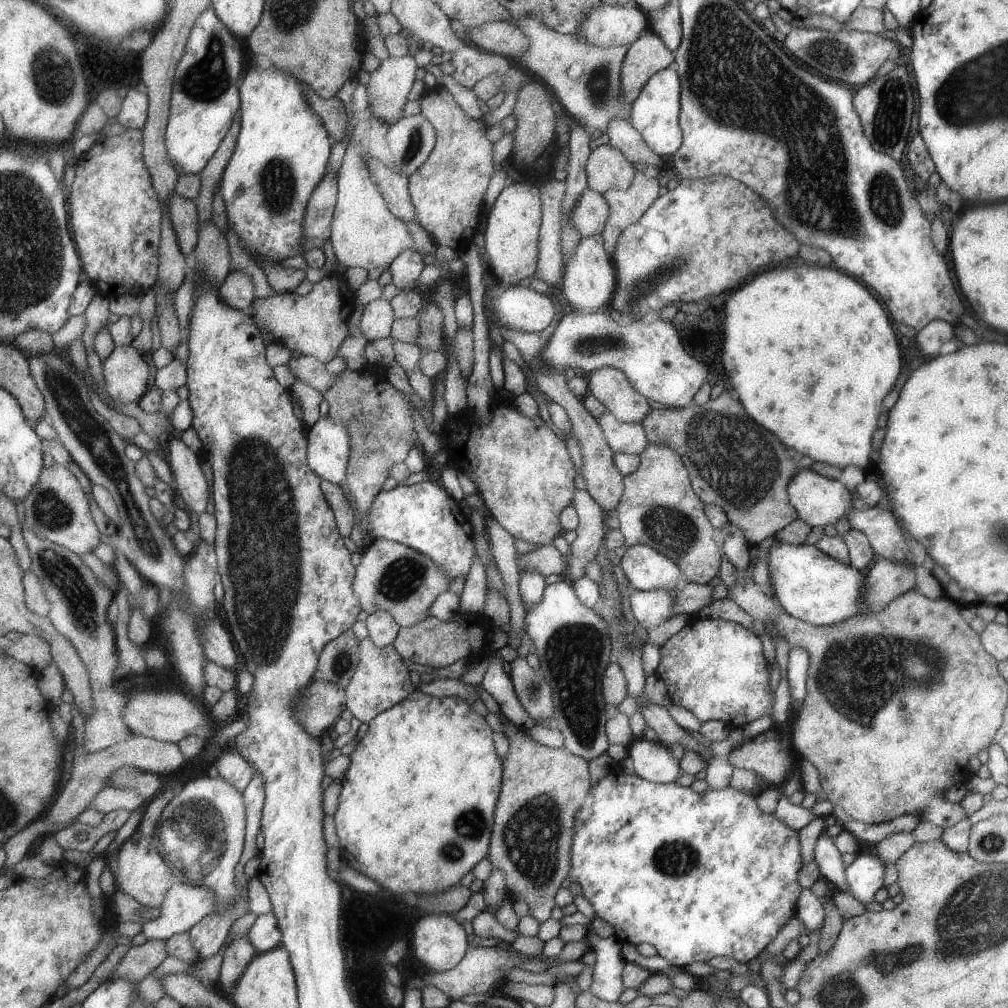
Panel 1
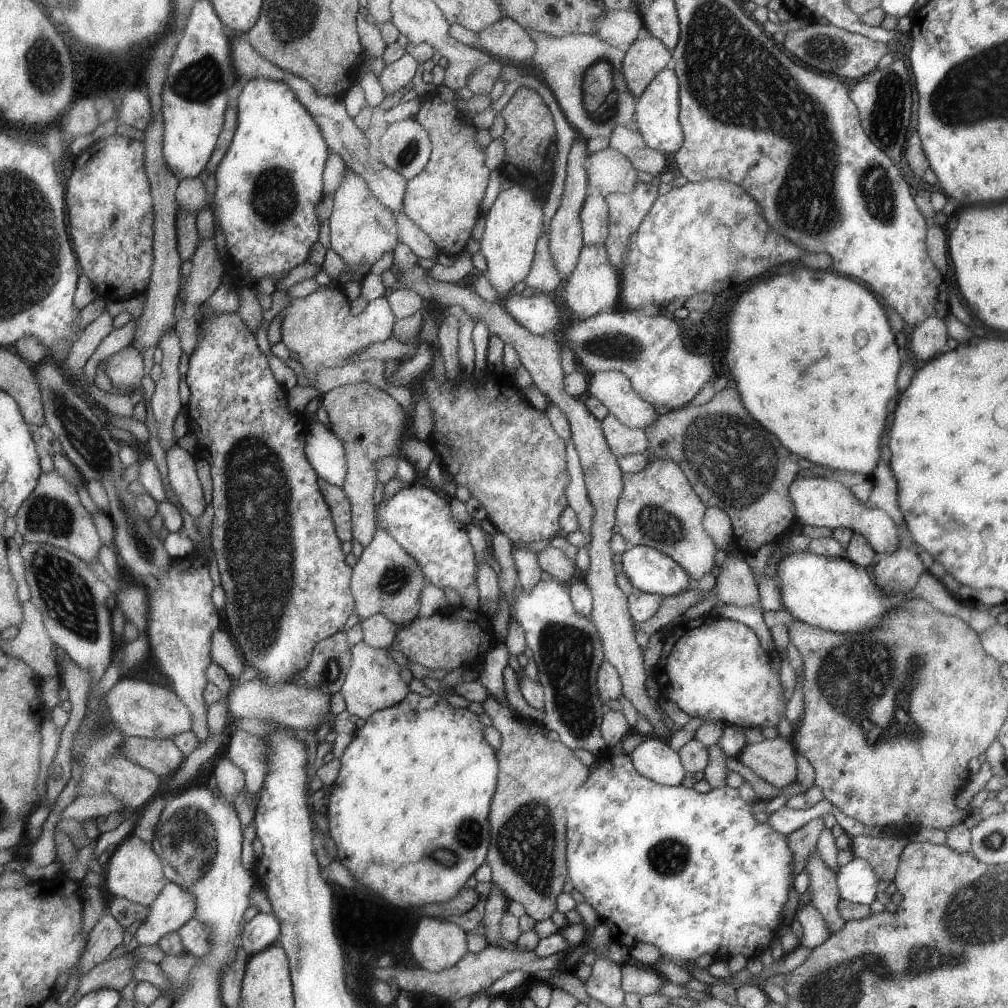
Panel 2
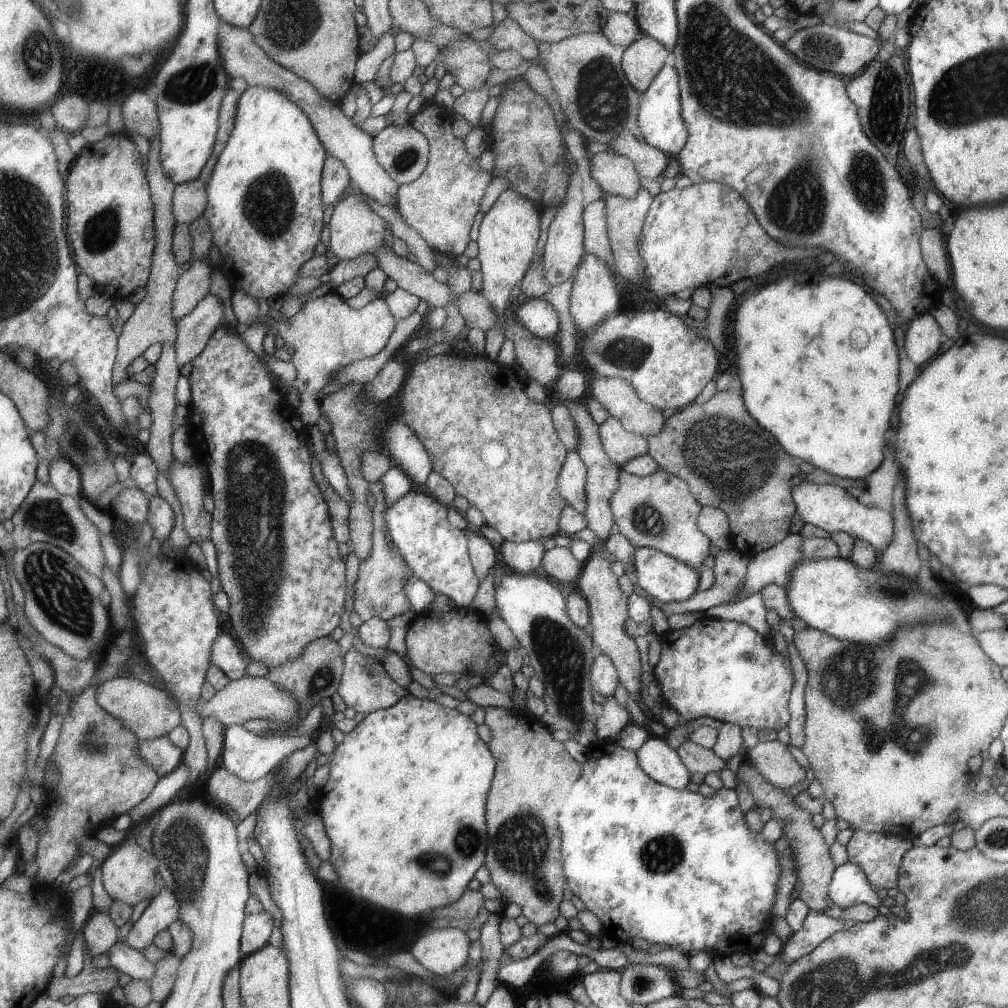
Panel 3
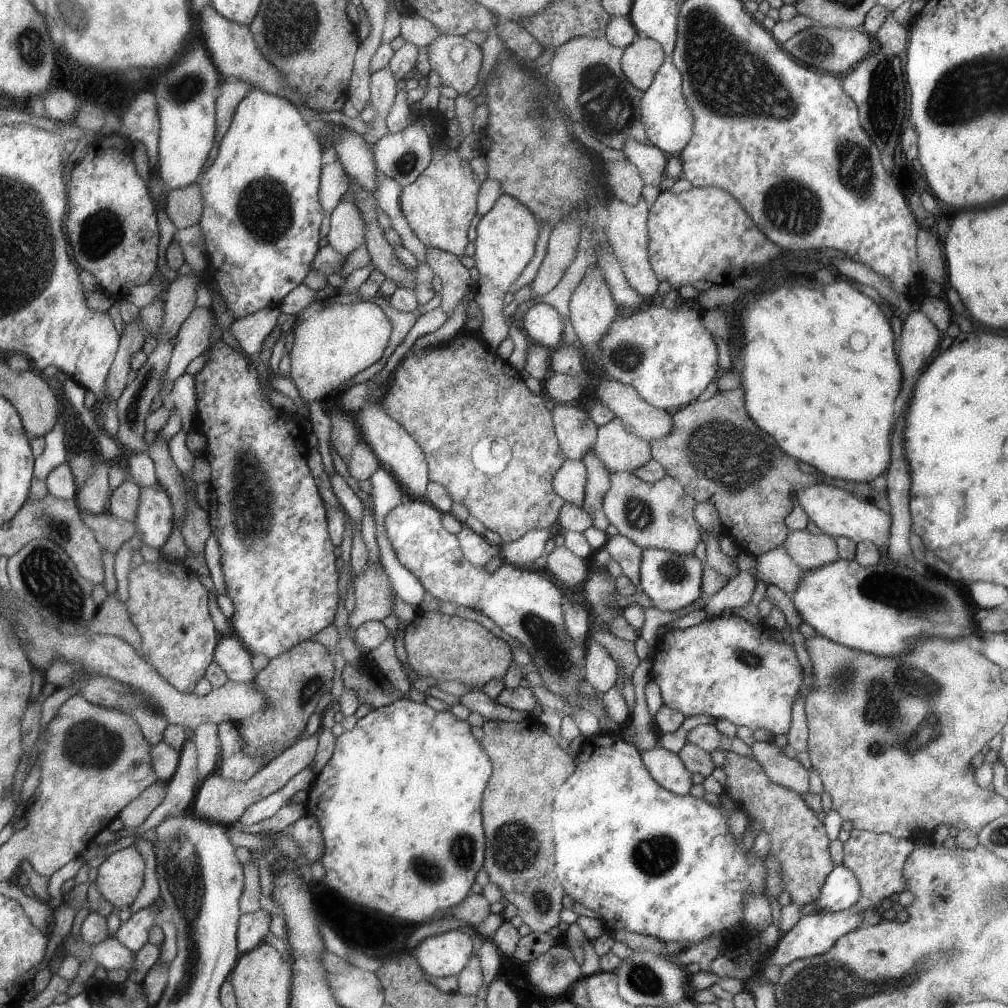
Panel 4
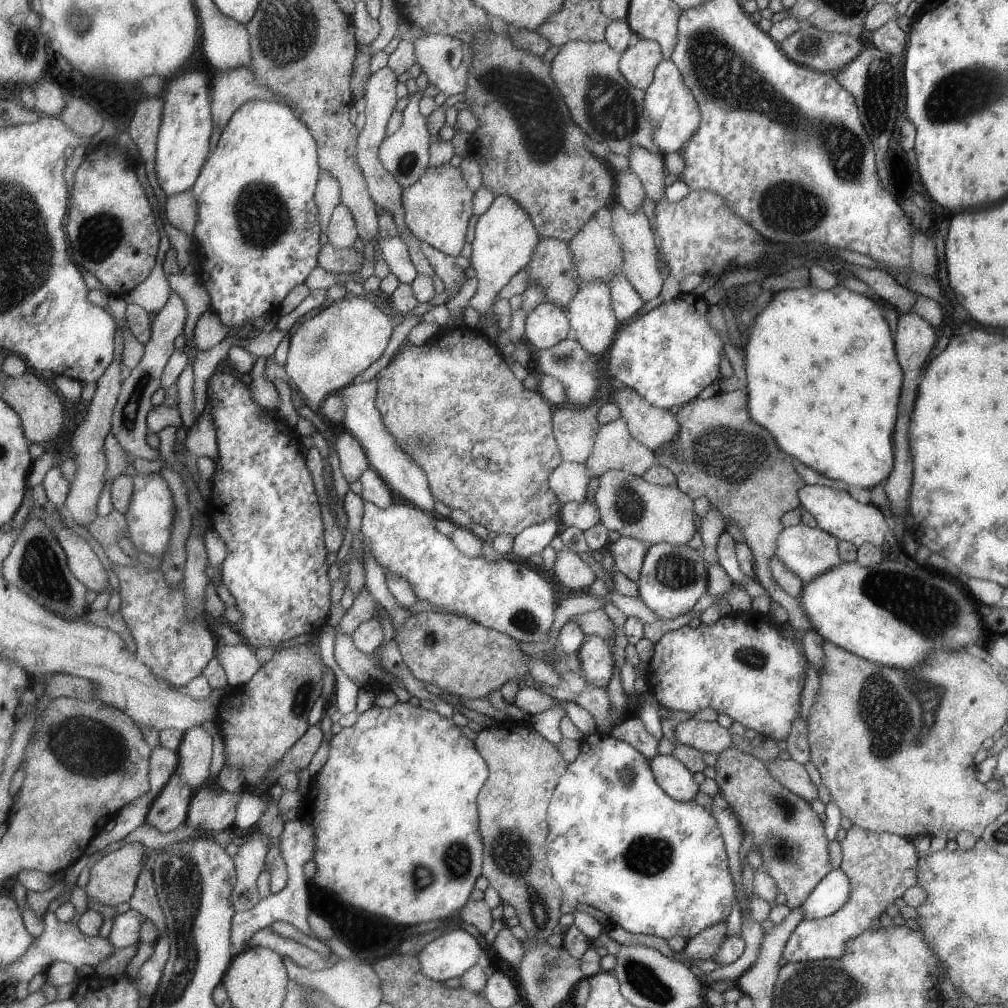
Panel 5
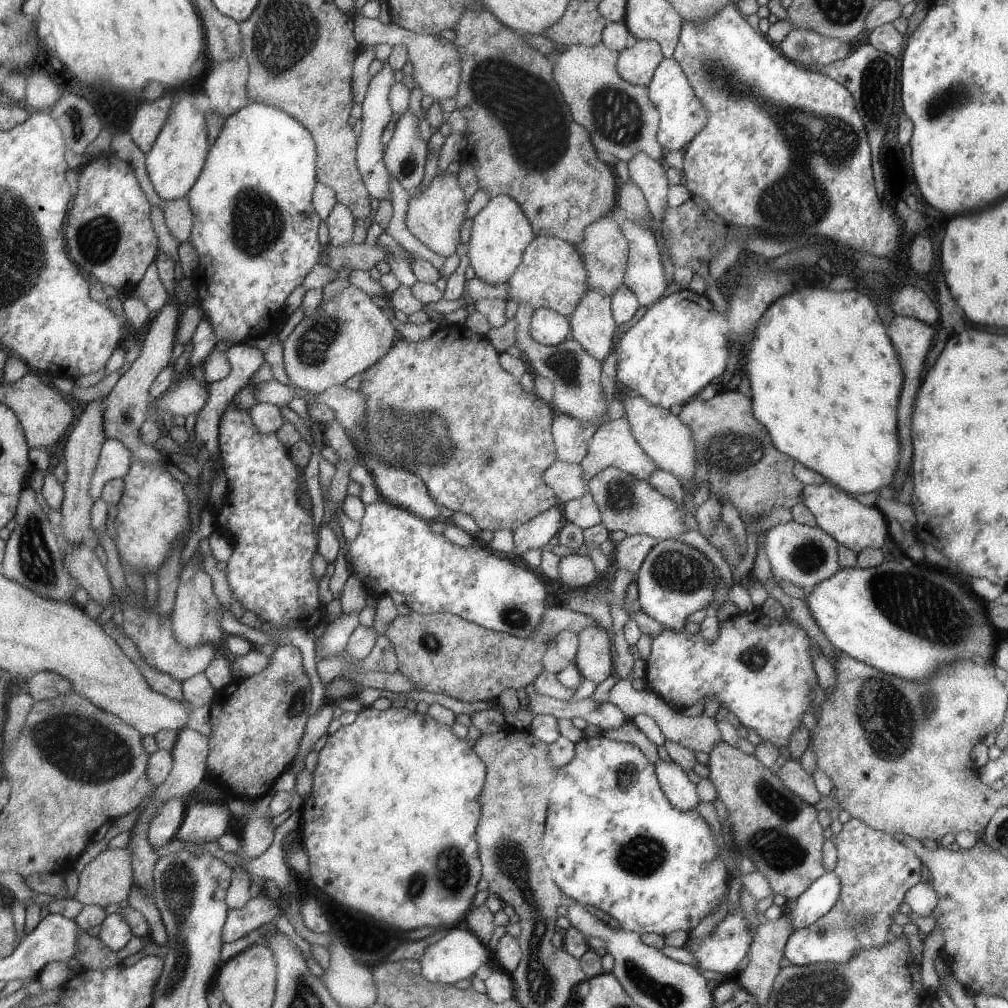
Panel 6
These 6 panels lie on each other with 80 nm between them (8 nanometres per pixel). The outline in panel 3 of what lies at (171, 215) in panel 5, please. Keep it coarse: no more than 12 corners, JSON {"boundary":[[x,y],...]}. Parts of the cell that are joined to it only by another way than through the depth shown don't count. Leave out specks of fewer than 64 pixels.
{"boundary":[[195,179],[174,192],[176,222],[191,224],[208,207],[207,187]]}

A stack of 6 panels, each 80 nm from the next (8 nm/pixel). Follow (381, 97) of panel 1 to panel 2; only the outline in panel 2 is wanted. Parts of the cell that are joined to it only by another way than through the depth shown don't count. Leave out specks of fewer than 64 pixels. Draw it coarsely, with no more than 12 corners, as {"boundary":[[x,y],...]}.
{"boundary":[[408,52],[379,76],[385,97],[409,87],[420,62]]}

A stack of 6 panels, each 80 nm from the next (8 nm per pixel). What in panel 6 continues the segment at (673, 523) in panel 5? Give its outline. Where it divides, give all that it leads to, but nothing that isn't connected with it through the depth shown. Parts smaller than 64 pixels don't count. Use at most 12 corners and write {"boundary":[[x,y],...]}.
{"boundary":[[605,467],[586,482],[609,531],[673,539],[684,512],[647,481]]}

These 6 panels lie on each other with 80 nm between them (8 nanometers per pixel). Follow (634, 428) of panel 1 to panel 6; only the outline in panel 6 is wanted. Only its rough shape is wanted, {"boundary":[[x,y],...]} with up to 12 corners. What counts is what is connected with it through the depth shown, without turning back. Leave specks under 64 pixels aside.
{"boundary":[[624,417],[601,423],[579,466],[646,481],[657,467]]}

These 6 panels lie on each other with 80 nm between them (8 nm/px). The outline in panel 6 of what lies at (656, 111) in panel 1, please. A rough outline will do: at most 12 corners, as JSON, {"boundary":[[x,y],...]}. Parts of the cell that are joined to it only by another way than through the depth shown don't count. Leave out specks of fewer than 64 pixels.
{"boundary":[[680,64],[655,67],[646,86],[658,143],[679,151],[705,126]]}

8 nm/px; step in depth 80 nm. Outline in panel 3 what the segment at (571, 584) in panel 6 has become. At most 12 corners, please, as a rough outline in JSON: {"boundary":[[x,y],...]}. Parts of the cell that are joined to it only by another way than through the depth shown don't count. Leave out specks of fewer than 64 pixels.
{"boundary":[[565,547],[546,550],[546,575],[566,585],[582,565]]}

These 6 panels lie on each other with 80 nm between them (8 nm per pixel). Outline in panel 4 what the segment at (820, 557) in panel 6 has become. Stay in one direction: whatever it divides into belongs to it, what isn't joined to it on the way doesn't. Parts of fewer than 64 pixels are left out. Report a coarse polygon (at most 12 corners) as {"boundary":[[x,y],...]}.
{"boundary":[[789,531],[783,543],[804,573],[838,558],[834,537]]}

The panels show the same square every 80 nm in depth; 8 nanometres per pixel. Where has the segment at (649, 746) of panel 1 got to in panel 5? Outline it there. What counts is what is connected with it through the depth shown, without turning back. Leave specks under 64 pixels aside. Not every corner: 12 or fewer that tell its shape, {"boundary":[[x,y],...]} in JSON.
{"boundary":[[657,753],[651,772],[678,801],[698,792],[692,773],[673,755]]}

